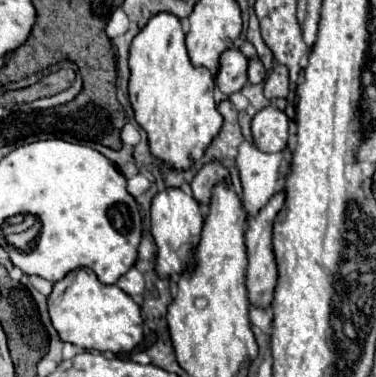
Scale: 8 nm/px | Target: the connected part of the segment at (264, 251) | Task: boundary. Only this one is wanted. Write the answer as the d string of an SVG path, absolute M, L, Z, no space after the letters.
M284 191L276 193L254 217L248 219L248 231L246 231L246 249L248 249L248 269L246 269L246 287L250 303L256 307L270 307L274 299L274 287L278 283L278 267L272 251L272 223L278 211L284 205Z

